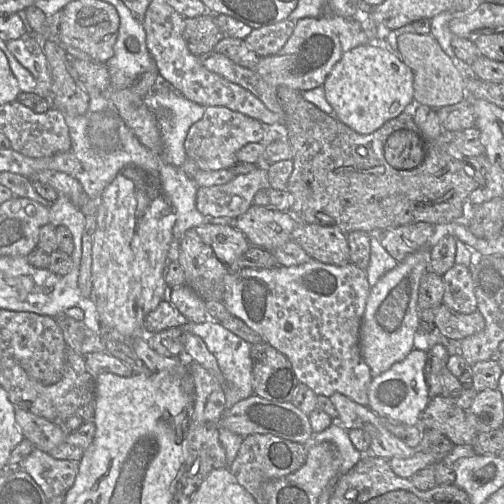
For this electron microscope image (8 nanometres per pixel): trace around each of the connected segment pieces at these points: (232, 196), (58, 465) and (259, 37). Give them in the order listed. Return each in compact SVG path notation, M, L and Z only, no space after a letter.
M259 167L245 175L235 176L226 184L198 188L196 208L206 218L229 217L235 219L253 205L254 196L259 190L269 188L267 169L266 167Z
M34 448L19 468L31 476L49 501L58 496L64 497L73 486L79 462L54 459Z
M285 19L272 25L253 29L245 39L246 44L261 58L275 55L292 35L296 22Z

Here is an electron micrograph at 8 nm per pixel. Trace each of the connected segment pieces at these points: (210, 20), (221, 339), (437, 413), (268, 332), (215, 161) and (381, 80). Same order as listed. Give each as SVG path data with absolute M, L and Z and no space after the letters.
M205 14L195 18L185 18L183 37L190 52L199 57L213 51L225 37L215 23L214 15Z
M211 319L197 324L186 323L181 327L186 328L187 332L199 336L215 356L224 377L225 410L254 394L252 388L252 360L250 357L251 344L226 329L221 323Z
M443 395L429 400L420 416L419 426L438 430L455 446L471 445L477 435L476 429L468 421L467 412Z
M311 258L298 266L277 266L271 269L244 267L226 275L224 285L222 303L226 309L259 334L263 342L288 358L299 383L308 386L316 395L330 397L340 393L368 407L368 388L373 377L359 345L361 320L371 290L366 271L351 262L336 266Z
M207 106L203 117L188 130L184 147L188 158L206 171L230 169L237 163L236 153L249 143L266 145L268 128L260 121L222 106Z
M383 43L359 45L345 52L327 76L323 87L337 119L359 134L371 134L388 120L412 111L413 72Z

